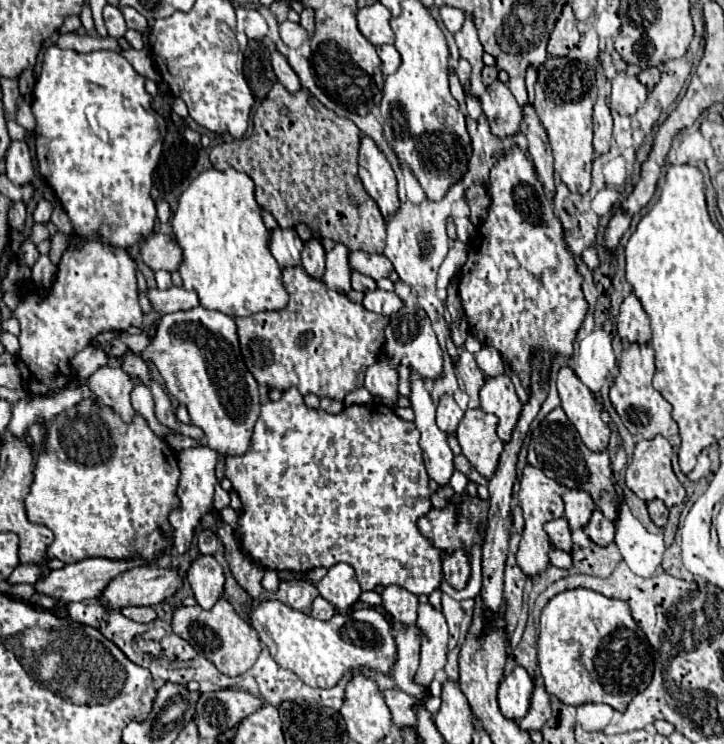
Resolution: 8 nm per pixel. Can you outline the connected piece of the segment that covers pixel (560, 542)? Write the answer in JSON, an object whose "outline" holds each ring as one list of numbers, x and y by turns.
{"outline":[[564,517,548,521,548,523,544,525,544,531,548,533,550,543,552,543,556,549,562,549,562,551,570,551,570,549,572,549,570,529,568,529,568,521,564,521]]}

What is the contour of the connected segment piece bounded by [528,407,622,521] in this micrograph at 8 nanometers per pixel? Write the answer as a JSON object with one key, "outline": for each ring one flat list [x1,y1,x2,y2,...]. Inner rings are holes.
{"outline":[[556,407,540,425,532,431,532,441,528,445,528,463,536,469,540,469,546,477,552,477,566,489,580,489,586,491,596,507,610,519,616,521,622,505,622,497,614,491,614,479,612,479,612,467,608,453,592,453,576,433,574,425,568,421,562,407]]}

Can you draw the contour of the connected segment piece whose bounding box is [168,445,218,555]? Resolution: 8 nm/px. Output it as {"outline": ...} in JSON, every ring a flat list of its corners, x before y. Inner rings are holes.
{"outline":[[200,445,200,447,190,447,178,453,178,467,182,471,180,477,180,485,178,485,178,497,180,497,180,507,174,509,170,513,170,523,174,527,174,539,172,539,172,547,168,551,168,555,178,555,184,553,190,545,190,539,194,535,194,529,200,523,200,517,204,513,210,513,212,509,212,497,214,497,214,487,218,485,216,479,216,461,218,461,218,451,210,449,208,445]]}

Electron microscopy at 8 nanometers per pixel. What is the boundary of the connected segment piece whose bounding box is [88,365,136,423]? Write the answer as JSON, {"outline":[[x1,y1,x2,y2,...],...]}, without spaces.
{"outline":[[106,365,98,369,92,377,88,377,88,385,92,385,96,399,100,399,104,405,110,405,122,417,124,423,132,423,136,415,130,403,130,391,134,383,120,367]]}

